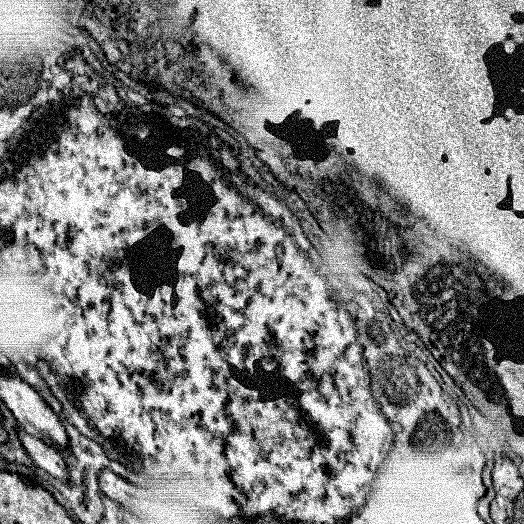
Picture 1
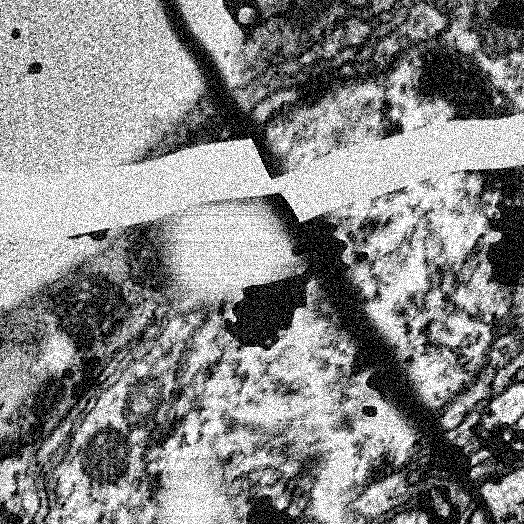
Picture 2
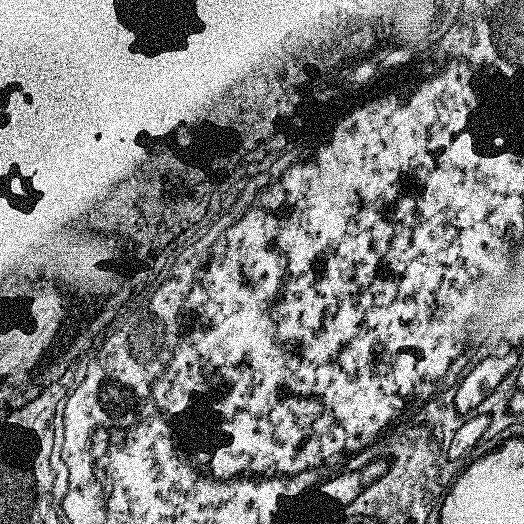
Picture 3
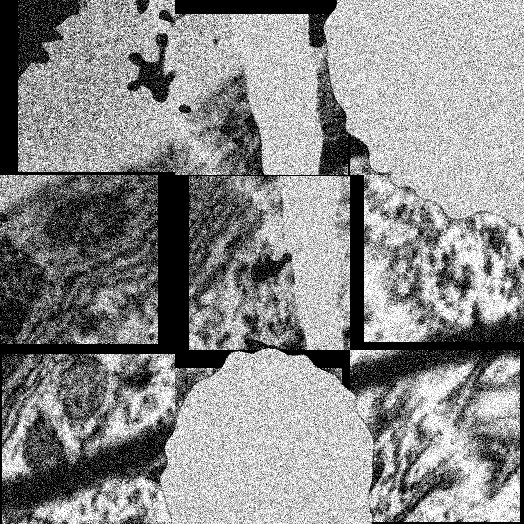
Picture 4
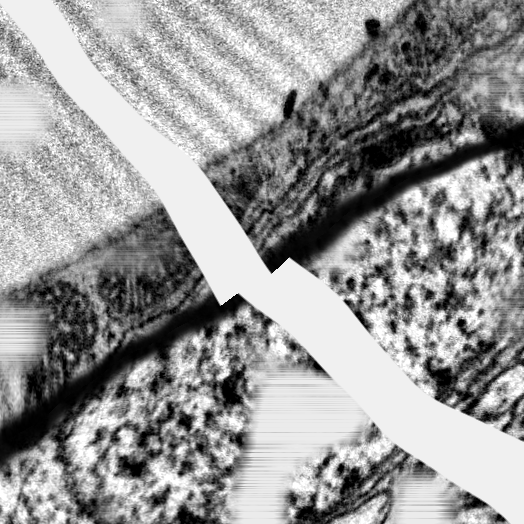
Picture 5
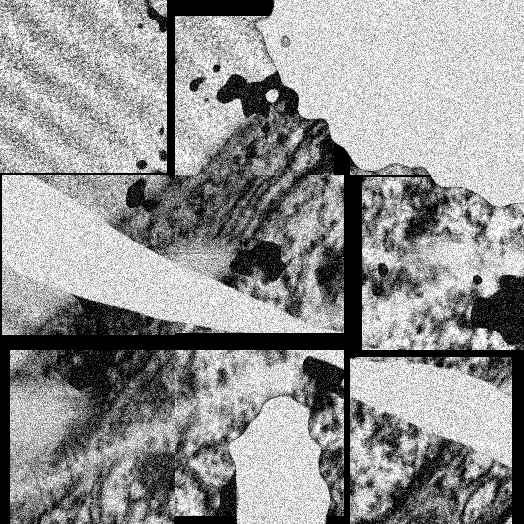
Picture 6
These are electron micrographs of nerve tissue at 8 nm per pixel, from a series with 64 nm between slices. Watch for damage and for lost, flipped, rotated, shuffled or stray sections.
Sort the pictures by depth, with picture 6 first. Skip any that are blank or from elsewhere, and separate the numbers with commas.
6, 3, 4, 1, 5, 2

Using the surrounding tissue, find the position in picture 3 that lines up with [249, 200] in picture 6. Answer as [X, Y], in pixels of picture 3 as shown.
[238, 188]

